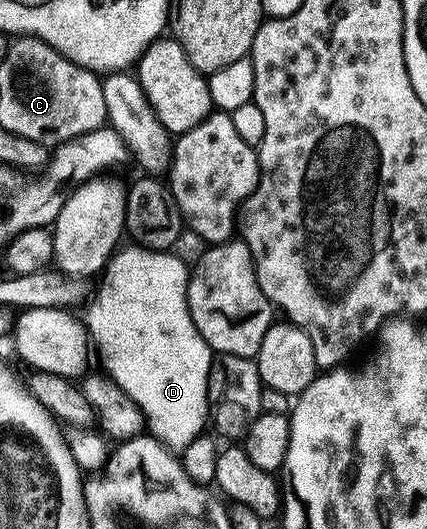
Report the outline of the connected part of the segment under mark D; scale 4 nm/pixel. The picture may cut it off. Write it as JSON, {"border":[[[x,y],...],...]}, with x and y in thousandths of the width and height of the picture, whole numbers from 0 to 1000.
{"border":[[[283,467],[267,476],[251,503],[246,533],[227,554],[208,599],[204,597],[204,620],[241,667],[244,703],[328,767],[333,786],[347,798],[354,796],[356,824],[382,841],[424,853],[473,820],[471,807],[485,800],[504,669],[466,633],[443,594],[438,533],[447,516],[440,507],[433,510],[433,501],[412,486],[412,476],[309,469]]]}

